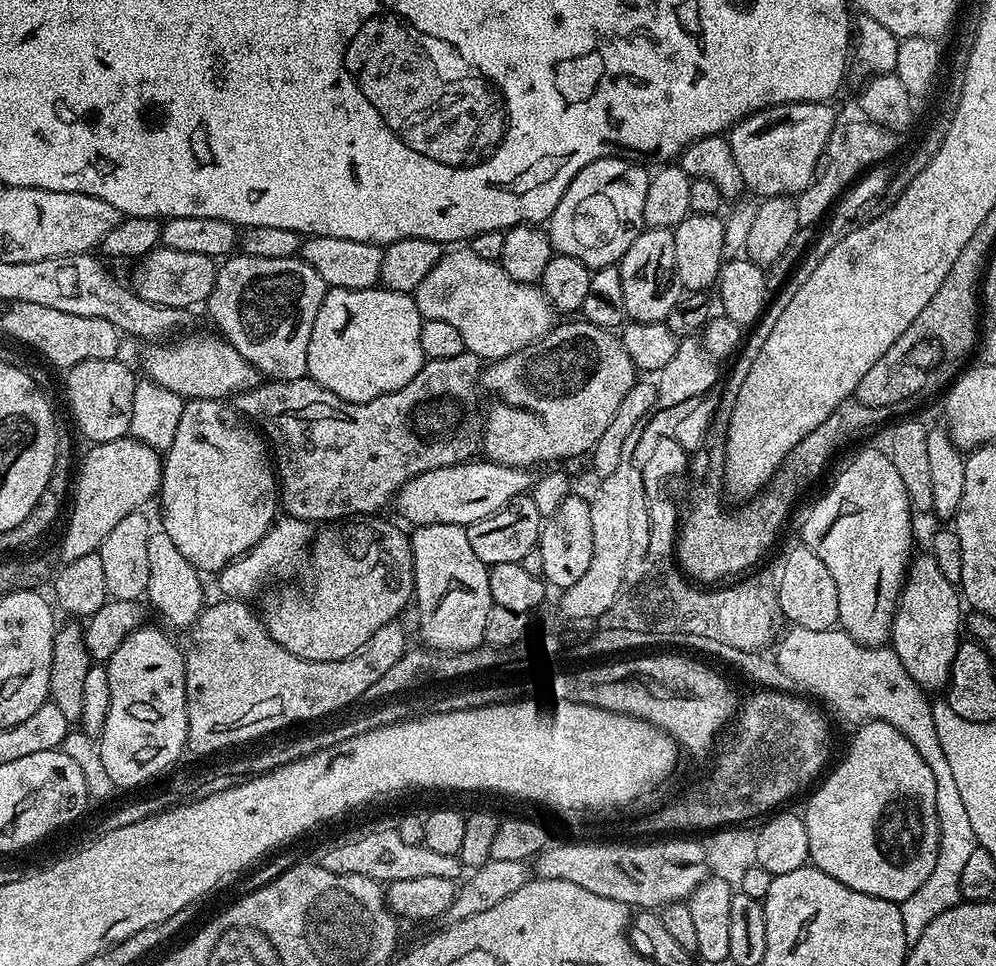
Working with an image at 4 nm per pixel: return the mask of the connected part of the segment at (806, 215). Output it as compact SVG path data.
M867 118L859 119L852 120L849 124L837 123L816 167L816 176L810 186L806 186L806 190L795 197L800 227L811 229L814 224L819 225L832 212L833 205L852 187L857 177L867 172L872 165L884 163L895 153L892 151L896 148L897 133L891 128L873 124Z

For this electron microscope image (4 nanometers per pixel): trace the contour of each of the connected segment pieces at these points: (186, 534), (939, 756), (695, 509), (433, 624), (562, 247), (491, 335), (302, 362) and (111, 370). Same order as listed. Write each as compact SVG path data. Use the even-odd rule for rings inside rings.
M188 400L182 410L182 418L178 418L178 430L174 433L174 442L170 442L166 455L163 457L164 473L160 479L158 493L158 505L160 504L160 512L164 515L162 531L170 534L170 539L173 540L174 546L178 546L178 550L186 557L186 562L190 562L201 573L219 573L220 569L226 567L231 560L238 559L252 549L266 535L277 519L278 481L274 471L274 461L270 455L270 449L265 437L259 431L256 433L255 430L257 431L245 417L236 411L231 403L222 400Z
M827 628L826 630L810 630L796 635L794 660L799 677L807 684L807 695L823 702L829 709L833 708L852 726L859 726L869 720L886 722L905 734L912 744L924 746L920 748L926 766L930 766L934 774L936 801L938 801L938 862L934 862L934 870L930 878L918 886L910 898L899 901L902 914L902 930L906 930L909 945L922 938L922 932L934 918L955 904L961 903L960 883L962 870L970 854L978 847L976 835L970 826L970 817L966 815L966 806L962 803L962 793L954 782L954 773L950 771L950 762L946 762L946 754L939 745L938 733L935 731L932 700L925 689L919 688L906 674L906 666L902 666L902 658L891 646L869 646L859 644L849 632Z
M737 355L734 363L736 365L733 366L728 381L723 381L724 393L718 404L716 416L704 437L702 448L704 452L708 451L708 469L700 476L700 485L696 488L696 497L692 500L688 521L680 534L678 532L678 539L675 541L676 559L684 575L704 586L716 586L755 569L769 555L767 552L771 550L772 543L779 538L788 516L792 516L794 512L788 505L788 500L763 500L757 495L741 507L744 508L741 512L736 512L733 516L724 513L724 504L720 501L724 439L728 436L728 423L734 410L734 402L738 402L738 390L742 382L746 382L746 374L750 374L748 356Z
M421 524L410 532L414 608L420 615L420 636L429 649L466 651L485 643L488 611L494 607L488 578L489 565L474 554L463 524Z
M622 156L598 158L578 170L574 182L566 186L566 194L554 206L554 214L546 221L553 253L578 258L589 270L619 265L626 250L630 250L630 242L646 227L642 210L649 179L649 169Z
M468 246L445 251L439 262L416 287L414 299L423 319L446 322L449 326L457 328L458 334L462 334L464 339L465 349L479 356L484 362L501 360L530 346L535 340L543 338L554 326L554 309L544 297L543 288L510 278L510 274L506 274L499 262L478 258L478 254L474 254Z
M233 254L217 267L214 288L206 301L208 316L216 323L221 337L228 341L246 362L260 371L261 377L272 380L302 380L308 376L306 354L310 346L310 334L314 330L314 318L324 301L326 285L318 275L318 270L300 259L299 255L290 258L254 258L243 254Z
M120 358L87 360L67 369L68 408L72 411L81 434L92 444L114 442L132 431L130 414L134 410L134 390L138 376L135 376L122 361Z

